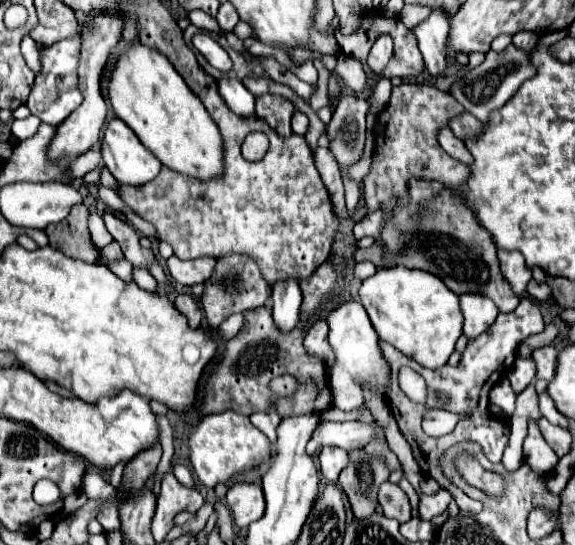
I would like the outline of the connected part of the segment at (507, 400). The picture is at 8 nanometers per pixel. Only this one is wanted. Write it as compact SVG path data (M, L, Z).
M507 379L499 381L499 383L491 389L489 401L491 401L493 405L497 405L501 411L513 413L513 409L515 409L515 393L513 393L513 389L511 389L511 385L509 385Z

